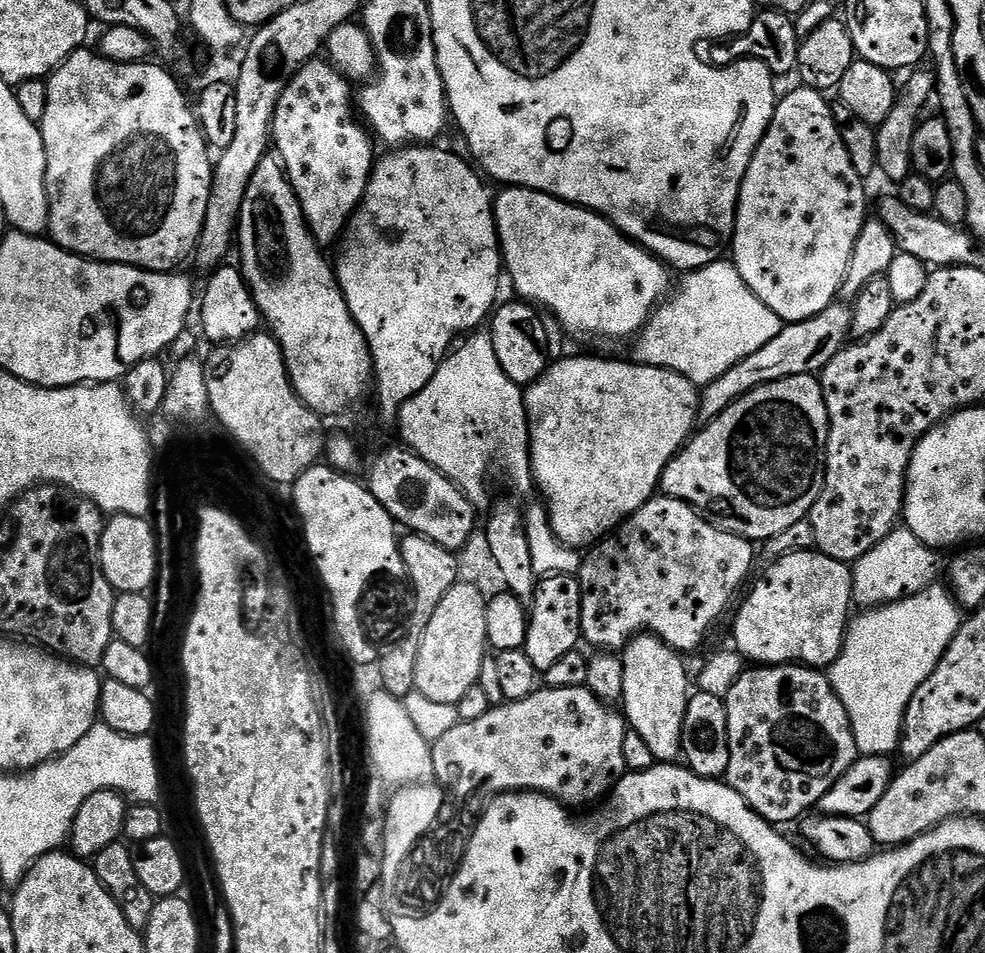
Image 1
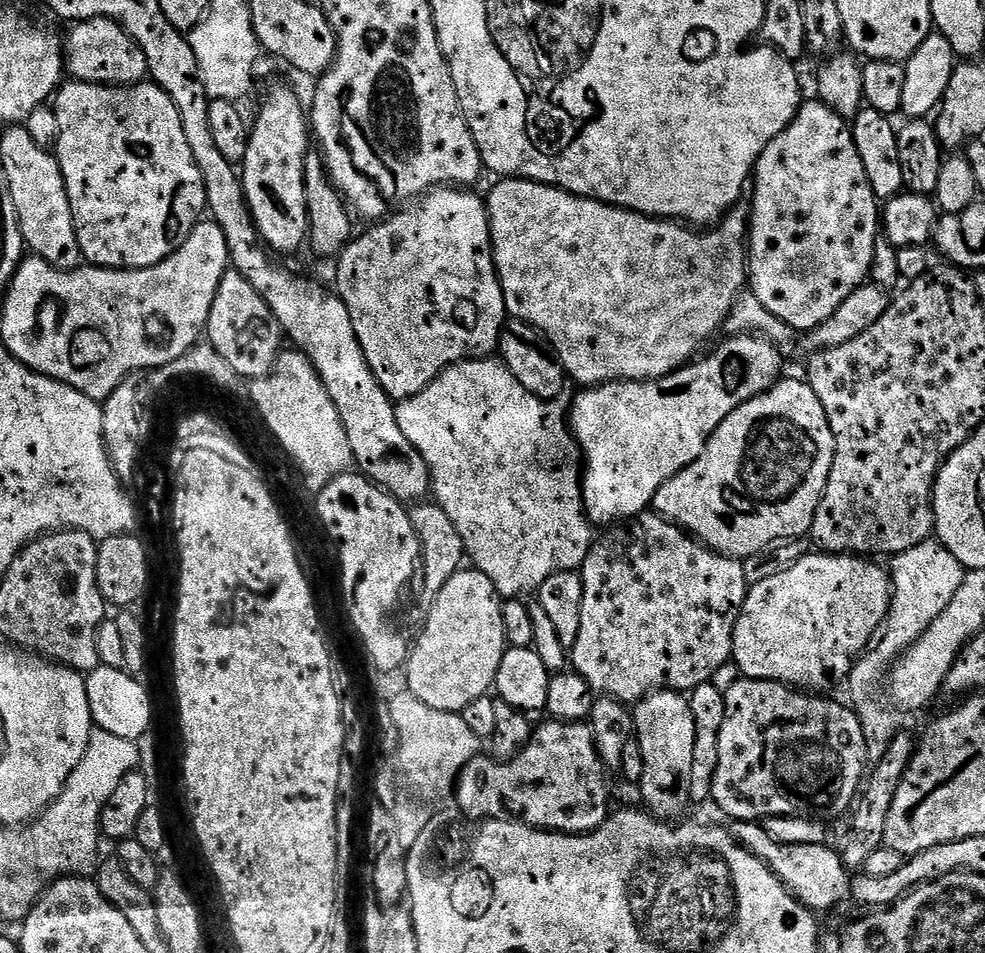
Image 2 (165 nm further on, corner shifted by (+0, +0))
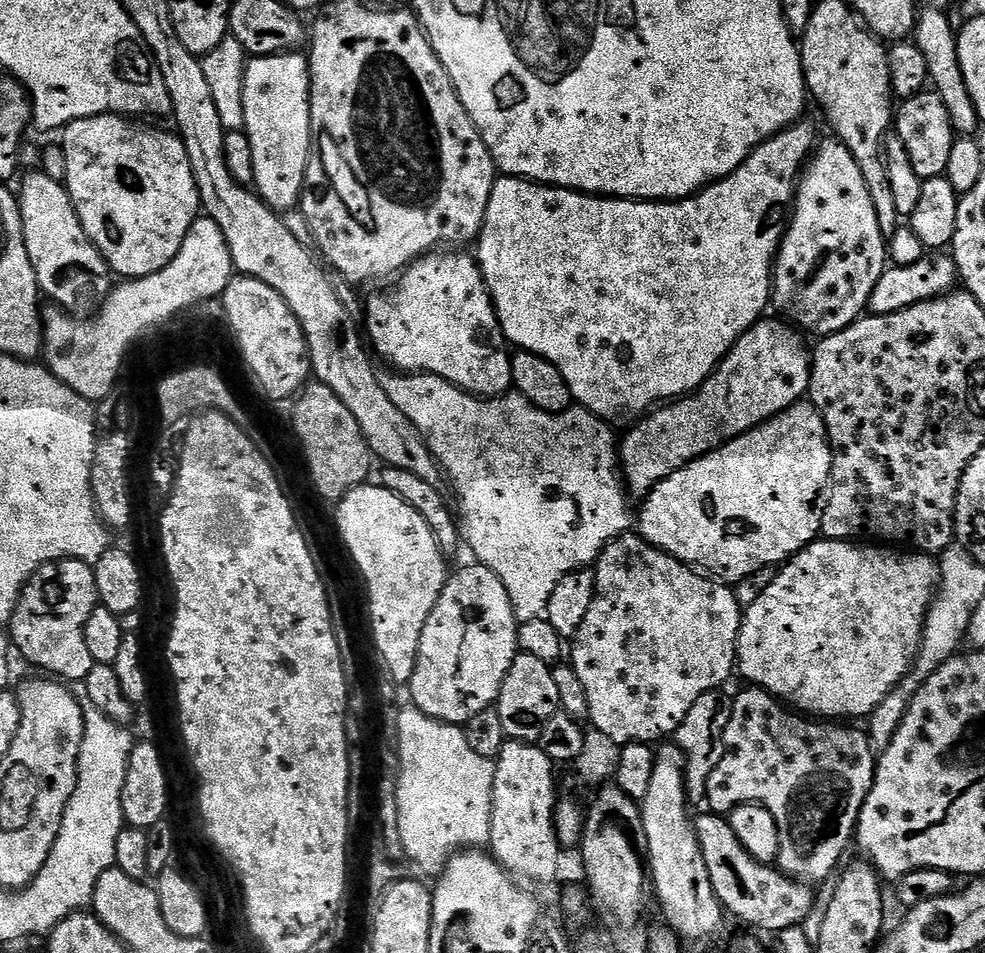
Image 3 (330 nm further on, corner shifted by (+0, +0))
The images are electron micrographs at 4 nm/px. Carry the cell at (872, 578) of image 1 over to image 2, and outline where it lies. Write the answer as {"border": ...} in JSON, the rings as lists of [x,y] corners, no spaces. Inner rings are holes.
{"border":[[[933,538],[914,546],[914,550],[906,550],[902,554],[891,557],[890,579],[892,582],[892,601],[888,607],[888,616],[882,627],[872,635],[872,643],[864,649],[859,660],[852,665],[852,673],[847,678],[847,687],[852,687],[850,707],[862,722],[868,747],[868,763],[875,766],[882,762],[886,748],[895,738],[898,725],[897,713],[891,707],[883,708],[876,701],[876,687],[885,683],[886,673],[892,665],[904,655],[907,648],[950,606],[954,594],[958,594],[958,586],[962,586],[966,569],[946,546]]]}

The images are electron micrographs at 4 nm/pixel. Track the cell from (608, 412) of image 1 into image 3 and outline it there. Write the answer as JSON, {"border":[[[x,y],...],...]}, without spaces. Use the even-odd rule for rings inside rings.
{"border":[[[761,318],[752,329],[724,355],[722,362],[712,371],[710,378],[702,387],[687,396],[680,397],[649,411],[639,422],[633,423],[632,428],[618,444],[622,475],[626,488],[633,497],[643,498],[651,492],[652,487],[662,482],[670,474],[684,468],[691,460],[705,456],[715,448],[721,448],[729,440],[746,434],[751,428],[764,424],[771,416],[784,412],[792,404],[799,404],[808,396],[808,383],[812,373],[812,358],[809,345],[804,345],[805,337],[791,323],[783,319],[768,320]]]}

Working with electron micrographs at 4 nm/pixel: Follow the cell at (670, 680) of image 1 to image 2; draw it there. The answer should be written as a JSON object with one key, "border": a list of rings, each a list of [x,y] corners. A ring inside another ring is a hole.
{"border":[[[651,692],[632,712],[632,721],[636,723],[635,739],[640,743],[644,773],[638,785],[640,796],[645,800],[647,811],[661,818],[680,818],[684,807],[690,804],[690,770],[694,770],[694,714],[687,695],[679,692]]]}

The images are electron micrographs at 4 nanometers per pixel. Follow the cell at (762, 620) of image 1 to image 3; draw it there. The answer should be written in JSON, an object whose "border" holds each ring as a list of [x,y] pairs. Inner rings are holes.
{"border":[[[817,538],[798,555],[793,556],[775,573],[776,577],[760,592],[752,605],[745,607],[740,621],[740,637],[736,643],[738,672],[749,685],[775,696],[789,709],[808,718],[823,718],[828,722],[856,722],[859,716],[871,717],[872,711],[900,684],[912,667],[916,653],[920,650],[920,637],[924,634],[924,620],[928,607],[938,587],[938,564],[931,555],[915,550],[897,550],[892,546],[865,546],[860,542],[826,540]]]}

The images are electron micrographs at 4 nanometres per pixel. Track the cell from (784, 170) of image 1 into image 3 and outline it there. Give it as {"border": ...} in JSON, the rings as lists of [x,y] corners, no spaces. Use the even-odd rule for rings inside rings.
{"border":[[[821,139],[796,185],[794,207],[772,270],[771,303],[785,321],[805,333],[813,332],[816,338],[841,332],[865,315],[870,294],[874,294],[874,286],[878,286],[889,260],[886,238],[878,230],[878,214],[874,214],[874,198],[866,190],[854,154],[840,140]]]}

